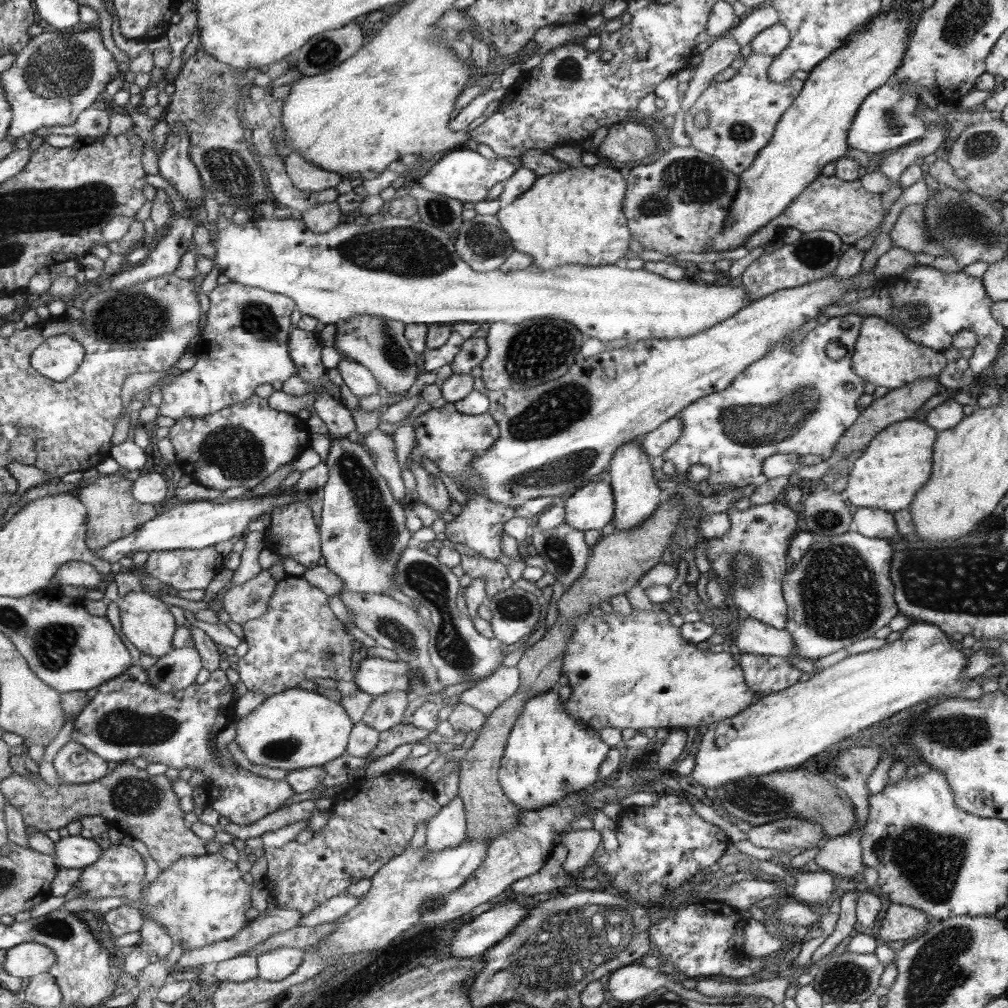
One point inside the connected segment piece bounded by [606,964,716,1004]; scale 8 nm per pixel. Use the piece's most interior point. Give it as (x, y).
(627, 984)

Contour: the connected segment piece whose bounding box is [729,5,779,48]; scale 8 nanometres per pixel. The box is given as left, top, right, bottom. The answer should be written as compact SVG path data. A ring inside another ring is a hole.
M766 5L765 8L754 9L751 14L743 17L738 24L729 32L734 35L734 41L740 45L740 48L750 44L752 39L762 30L779 23L778 10L772 5Z

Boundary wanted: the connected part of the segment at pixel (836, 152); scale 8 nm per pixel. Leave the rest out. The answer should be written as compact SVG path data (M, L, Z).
M891 8L888 13L881 13L866 28L852 34L842 47L832 52L815 68L815 71L811 72L808 83L803 85L804 92L799 93L800 100L796 100L796 104L792 103L792 112L788 112L788 116L780 120L780 128L776 128L776 140L772 140L768 148L763 148L759 152L760 160L755 160L746 171L739 174L741 181L739 192L735 202L732 202L726 227L712 239L708 252L728 252L728 250L740 248L748 236L754 235L767 223L771 223L773 219L782 215L786 206L790 207L799 195L819 178L826 164L843 158L846 151L851 148L849 144L851 124L864 99L886 85L886 80L902 64L902 58L906 52L908 18L902 14L902 10L896 10L896 8Z

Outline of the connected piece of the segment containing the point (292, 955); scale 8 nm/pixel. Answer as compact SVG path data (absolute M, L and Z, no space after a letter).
M279 947L264 954L258 954L258 977L267 982L281 982L300 967L304 952L300 949Z

